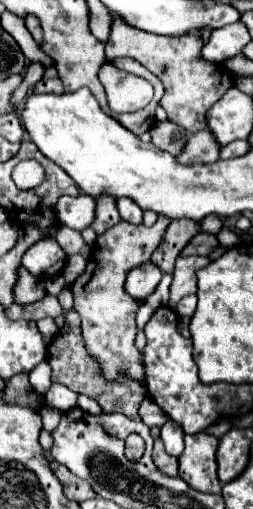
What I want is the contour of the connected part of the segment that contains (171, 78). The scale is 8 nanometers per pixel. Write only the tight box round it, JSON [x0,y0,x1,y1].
[106,17,234,133]

